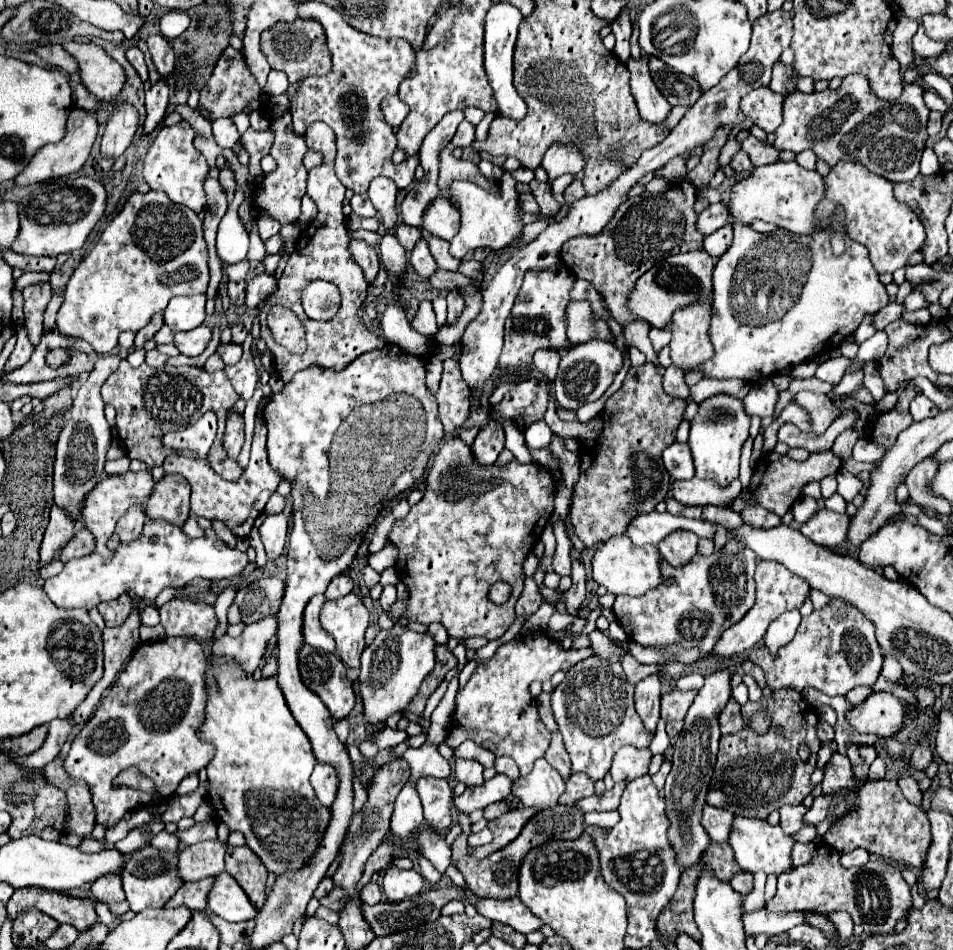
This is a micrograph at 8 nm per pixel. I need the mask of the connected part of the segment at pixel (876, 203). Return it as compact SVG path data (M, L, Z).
M843 162L833 166L823 180L827 196L817 208L817 220L821 220L821 224L827 224L829 204L841 204L845 208L845 226L849 236L869 250L871 264L877 272L895 272L897 268L905 268L909 256L921 250L921 246L925 244L925 228L919 216L911 212L907 204L895 200L893 184L887 178L875 176L861 164Z

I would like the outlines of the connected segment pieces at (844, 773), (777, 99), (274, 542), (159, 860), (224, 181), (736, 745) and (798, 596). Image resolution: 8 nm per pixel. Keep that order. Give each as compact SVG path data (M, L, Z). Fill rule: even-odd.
M833 752L831 760L823 768L823 794L833 794L843 788L851 788L851 764L847 756L841 756L839 752Z
M765 86L755 88L741 98L743 114L751 118L767 134L775 132L777 126L781 124L781 106L783 106L783 96L771 92Z
M273 514L267 516L265 522L259 528L265 552L269 560L277 560L283 554L285 548L285 536L287 536L287 516L285 514Z
M145 846L143 850L129 856L129 860L121 872L121 880L123 880L123 890L127 896L127 902L135 914L145 908L163 908L165 902L181 886L181 880L177 878L177 854L169 854L169 852L161 852L153 846Z
M221 170L221 176L219 176L219 180L221 180L221 186L225 188L225 192L227 192L227 201L229 204L234 199L235 193L235 174L231 172L231 170Z
M779 690L773 692L773 696L769 700L761 700L761 702L747 702L745 706L741 706L741 714L743 720L751 720L751 716L755 712L767 712L767 716L771 718L771 726L765 734L757 734L755 730L739 730L737 734L729 734L729 736L721 736L719 740L719 754L717 754L717 764L715 764L715 772L711 778L711 788L707 794L707 804L715 806L715 808L723 808L727 812L731 812L733 816L745 816L745 818L767 818L767 814L771 810L779 810L785 804L801 804L803 798L807 794L811 794L813 784L809 780L811 772L815 770L815 760L817 760L817 750L821 746L815 728L817 728L817 710L813 706L809 706L801 694L793 692L793 690ZM801 744L809 744L811 756L807 762L801 760L799 756L799 746Z
M759 562L757 564L757 572L755 572L755 582L757 582L755 606L745 614L745 618L741 622L733 624L731 628L727 628L723 632L723 636L719 638L719 642L713 648L715 662L723 662L727 658L733 658L733 656L739 656L739 654L747 654L747 650L751 650L755 644L759 644L759 640L763 638L767 626L779 614L783 614L787 610L801 608L803 600L809 596L809 584L805 580L801 580L799 576L787 572L787 568L783 568L783 564L779 564L779 562Z

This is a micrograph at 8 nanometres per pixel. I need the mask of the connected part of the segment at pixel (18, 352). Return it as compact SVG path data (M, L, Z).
M19 328L17 330L17 346L15 346L15 350L13 350L13 354L9 356L9 360L7 360L7 366L5 366L5 372L9 372L9 370L15 370L15 368L19 368L19 366L23 366L29 358L31 358L31 352L35 350L35 346L27 340L27 328Z

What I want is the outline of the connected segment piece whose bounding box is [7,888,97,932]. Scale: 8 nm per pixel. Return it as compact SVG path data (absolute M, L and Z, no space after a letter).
M21 888L7 902L7 916L15 920L25 910L39 910L55 918L57 922L67 922L79 932L89 930L97 924L97 912L91 900L75 898L65 892L53 892L43 888Z

